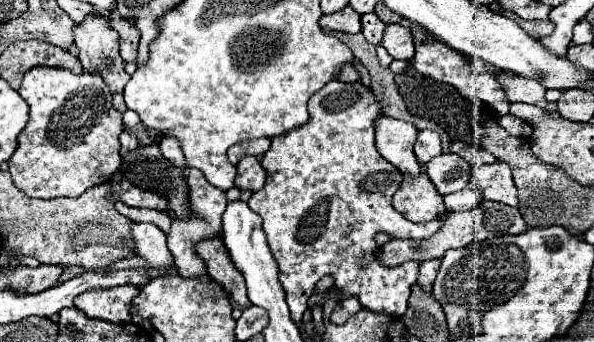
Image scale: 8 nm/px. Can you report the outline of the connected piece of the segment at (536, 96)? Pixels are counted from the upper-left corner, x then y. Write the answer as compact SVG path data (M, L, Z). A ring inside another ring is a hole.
M498 72L494 74L494 78L500 82L500 86L504 88L506 96L510 102L526 102L526 104L534 104L540 106L544 112L556 112L556 106L546 102L544 98L544 88L538 80L528 80L528 78L520 78L512 72Z

